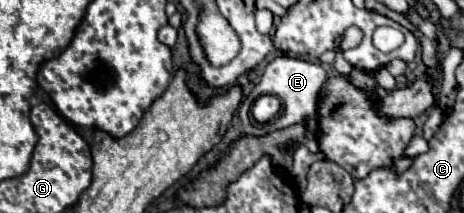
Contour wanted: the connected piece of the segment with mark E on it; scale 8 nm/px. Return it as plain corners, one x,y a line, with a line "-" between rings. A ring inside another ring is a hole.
280,55
276,57
272,63
268,63
268,67
264,69
264,75
260,79
260,83
250,91
250,95
244,99
244,103
240,103
240,117
242,117
242,133
248,135
266,135
270,131
294,125
304,121
306,117
316,117
316,101
318,101
318,91
322,89
326,81
326,71
322,65
318,63
310,63
298,57
288,57
288,55
-
258,95
276,95
278,99
282,99
282,111
278,117
274,117
268,123
254,123
250,121
250,107
252,103
258,99

